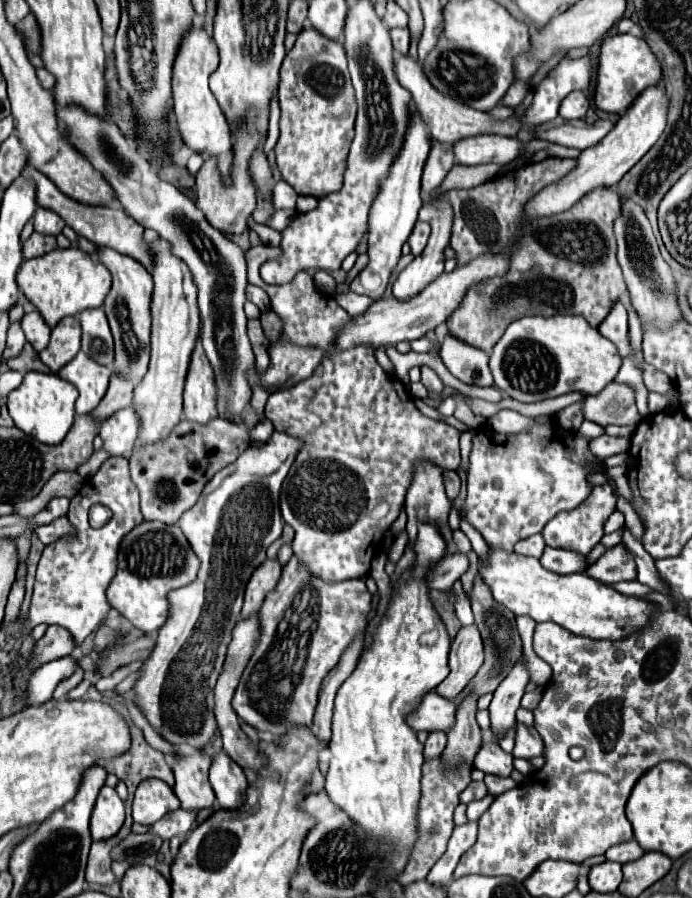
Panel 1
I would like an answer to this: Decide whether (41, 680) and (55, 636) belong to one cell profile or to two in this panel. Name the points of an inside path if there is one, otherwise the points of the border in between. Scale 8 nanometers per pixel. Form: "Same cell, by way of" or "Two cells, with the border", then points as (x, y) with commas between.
Two cells, with the border (34, 668), (41, 667), (43, 664), (46, 664), (47, 662), (57, 660), (57, 658), (63, 658), (63, 656), (75, 655)

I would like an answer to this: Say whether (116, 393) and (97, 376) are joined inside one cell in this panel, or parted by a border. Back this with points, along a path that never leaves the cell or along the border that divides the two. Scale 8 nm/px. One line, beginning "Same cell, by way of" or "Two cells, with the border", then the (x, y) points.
Two cells, with the border (92, 413), (107, 393), (107, 388)

